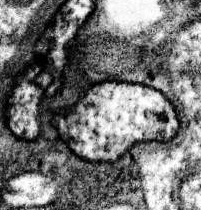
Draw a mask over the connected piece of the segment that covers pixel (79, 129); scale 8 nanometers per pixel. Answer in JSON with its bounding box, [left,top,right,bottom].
[51,82,179,162]

